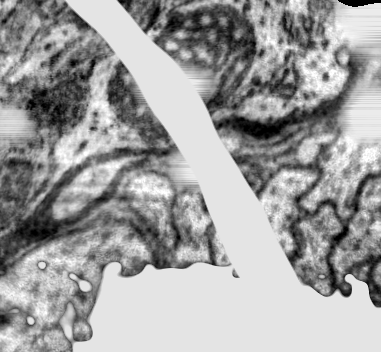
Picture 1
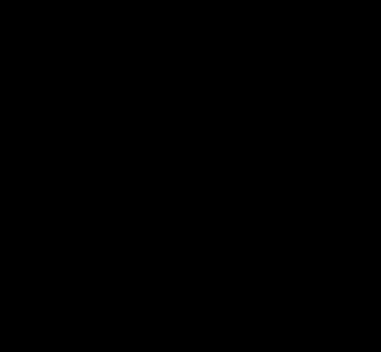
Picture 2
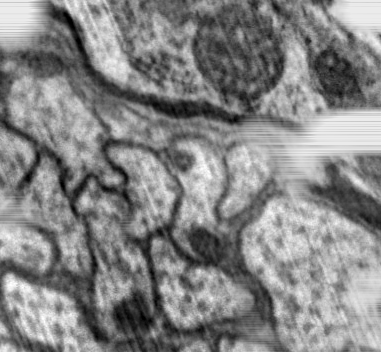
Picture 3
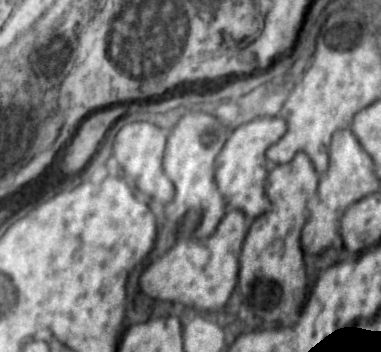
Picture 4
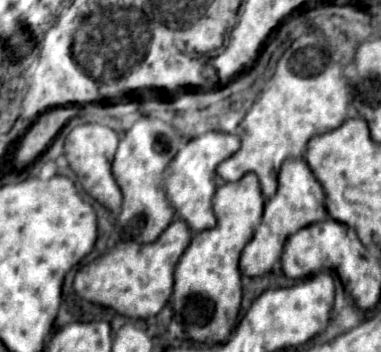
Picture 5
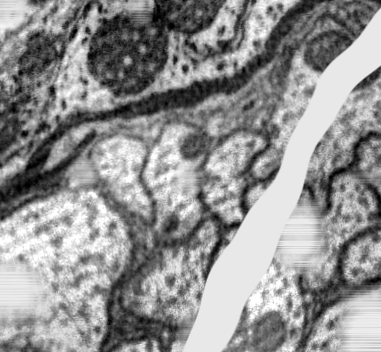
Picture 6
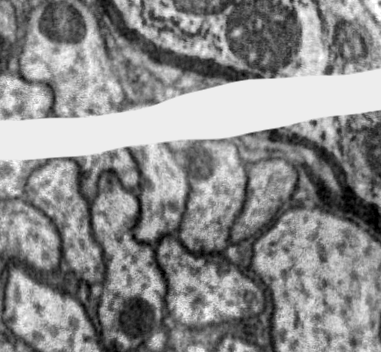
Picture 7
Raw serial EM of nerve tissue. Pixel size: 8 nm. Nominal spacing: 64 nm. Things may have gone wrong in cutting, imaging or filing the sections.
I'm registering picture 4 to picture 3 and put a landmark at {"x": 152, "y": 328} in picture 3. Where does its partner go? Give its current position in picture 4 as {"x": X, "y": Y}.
{"x": 244, "y": 305}

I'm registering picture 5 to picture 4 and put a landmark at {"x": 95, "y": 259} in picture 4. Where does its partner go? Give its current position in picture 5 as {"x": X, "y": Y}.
{"x": 33, "y": 254}

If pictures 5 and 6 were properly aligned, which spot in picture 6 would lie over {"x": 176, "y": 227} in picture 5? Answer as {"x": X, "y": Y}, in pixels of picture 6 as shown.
{"x": 205, "y": 226}

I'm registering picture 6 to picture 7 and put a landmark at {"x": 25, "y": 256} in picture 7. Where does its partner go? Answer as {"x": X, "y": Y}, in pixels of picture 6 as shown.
{"x": 376, "y": 276}

